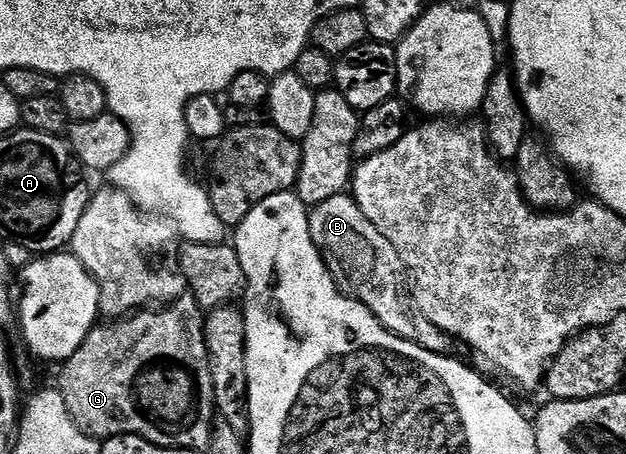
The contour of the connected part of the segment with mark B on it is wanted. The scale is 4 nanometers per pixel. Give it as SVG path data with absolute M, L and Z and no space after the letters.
M344 192L312 207L309 227L333 279L350 298L362 302L391 333L418 342L436 354L444 354L450 349L449 335L427 320L417 306L399 252L395 252L395 244L391 244L391 240L387 240L387 236L363 216L352 196Z

